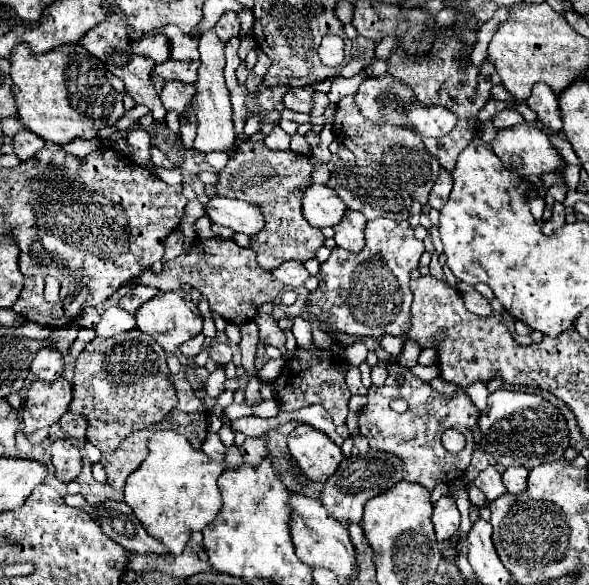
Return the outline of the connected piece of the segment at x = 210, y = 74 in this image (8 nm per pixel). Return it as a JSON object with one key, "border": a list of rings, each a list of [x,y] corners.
{"border":[[[207,30],[199,36],[199,52],[201,52],[201,66],[199,66],[199,78],[195,80],[195,96],[191,100],[191,106],[197,114],[197,138],[193,146],[199,152],[225,152],[233,154],[235,152],[235,128],[233,128],[233,118],[231,118],[231,104],[229,104],[229,90],[225,86],[223,78],[223,66],[225,66],[225,56],[223,56],[225,44],[217,38],[213,30]]]}

